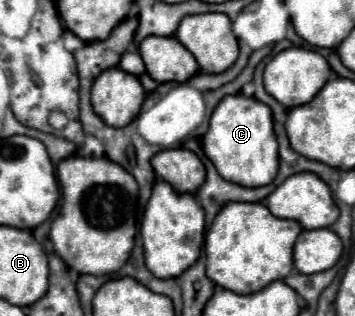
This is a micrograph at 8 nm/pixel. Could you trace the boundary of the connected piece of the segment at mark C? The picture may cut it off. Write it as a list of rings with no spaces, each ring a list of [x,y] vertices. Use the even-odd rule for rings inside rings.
[[[244,94],[224,96],[210,118],[208,132],[202,138],[204,154],[216,166],[218,174],[234,184],[256,188],[266,186],[278,172],[278,142],[272,130],[272,112],[256,98]]]

